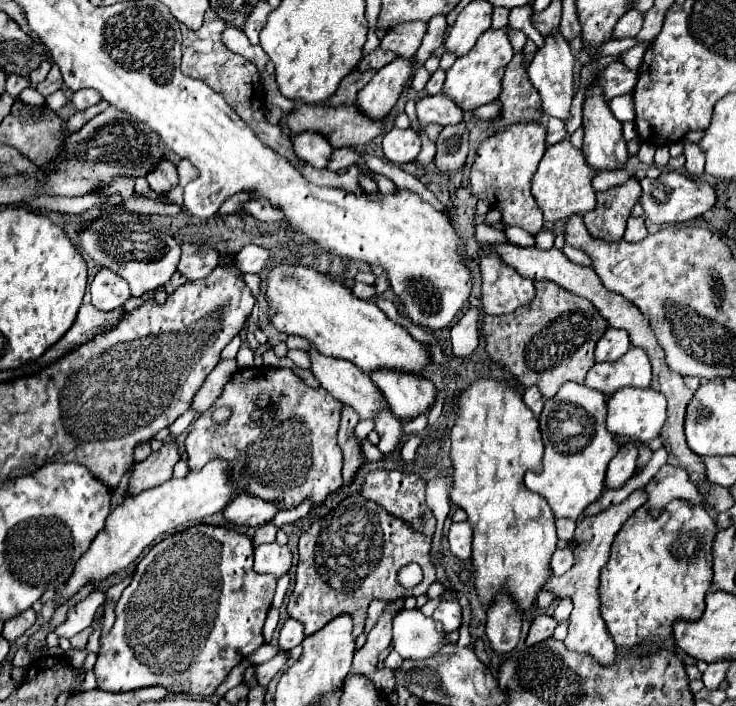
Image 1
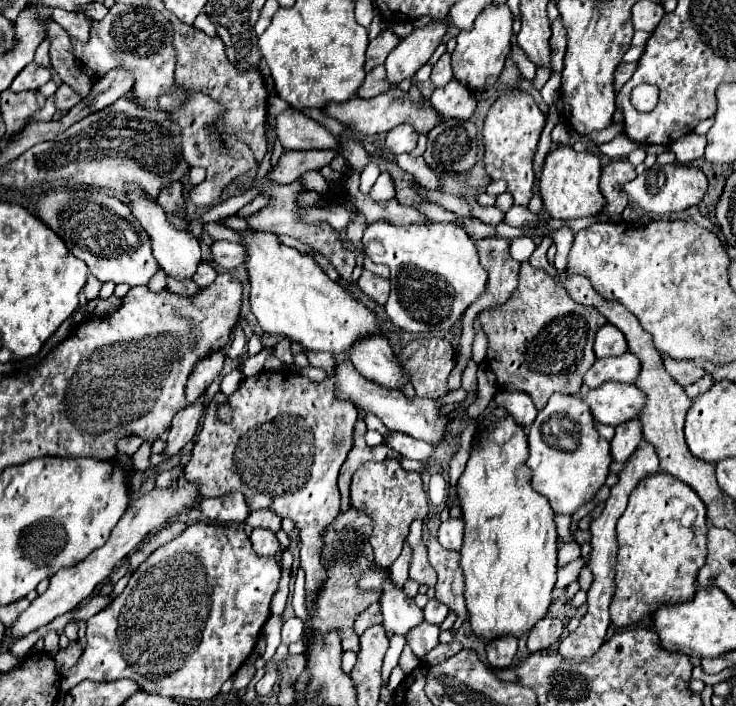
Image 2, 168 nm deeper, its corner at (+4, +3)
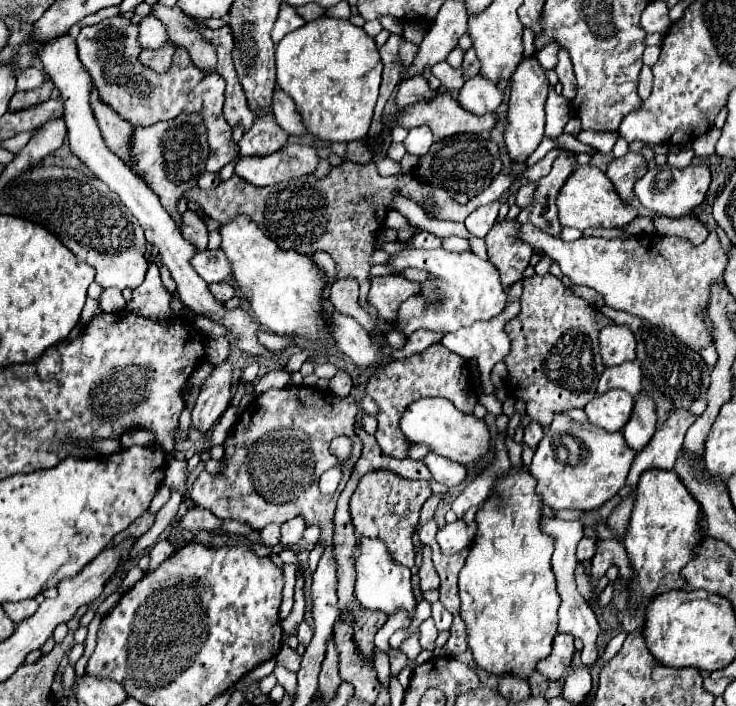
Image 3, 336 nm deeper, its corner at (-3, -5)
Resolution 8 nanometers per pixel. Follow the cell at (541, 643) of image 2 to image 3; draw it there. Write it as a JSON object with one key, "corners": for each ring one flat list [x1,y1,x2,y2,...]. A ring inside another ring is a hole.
{"corners":[[556,633,550,657,544,657,542,661,538,661,536,669,544,677,556,681,556,679,560,679,560,677,566,675,574,651,576,651,574,649,574,637,570,637,570,633]]}

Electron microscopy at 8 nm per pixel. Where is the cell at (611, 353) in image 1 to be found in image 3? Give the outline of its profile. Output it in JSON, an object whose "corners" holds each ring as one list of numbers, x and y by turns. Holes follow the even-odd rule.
{"corners":[[608,325,600,331,600,355,606,367,636,359,636,339,624,325]]}

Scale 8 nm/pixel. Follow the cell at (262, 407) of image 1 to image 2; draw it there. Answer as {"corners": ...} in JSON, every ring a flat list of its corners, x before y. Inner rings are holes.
{"corners":[[261,371,261,373,253,375,253,377,247,377,231,397,225,397,225,395,221,395,221,393,215,395,215,399,209,403,209,407,207,407,207,411,205,411,205,421,203,421,203,425,201,425,201,433,199,433,199,437,197,437,197,443,195,443,191,461,189,461,187,467,183,469,185,479,187,479,187,481,195,481,195,483,199,485,199,491,201,491,203,497,221,497,223,493,229,493,231,489,239,489,239,491,245,495,245,501,247,501,247,505,249,505,251,511,253,511,253,509,273,509,279,517,289,517,289,519,295,521,295,525,297,525,297,529,299,529,299,537,301,537,301,567,305,569,305,575,307,575,307,579,305,579,305,605,307,605,309,619,307,619,307,623,305,623,305,637,301,639,301,641,305,643,305,647,311,643,311,631,313,631,313,627,311,627,313,603,315,603,319,591,323,589,323,583,327,581,327,569,323,569,323,563,321,563,321,549,323,549,323,543,325,543,325,541,323,541,323,531,325,531,325,529,337,519,337,515,339,515,337,475,339,475,339,469,341,469,341,465,343,465,347,453,349,453,351,447,353,447,353,429,355,429,355,423,357,423,357,409,355,409,355,405,351,405,351,401,339,399,339,397,335,395,335,381,333,381,333,379,325,379,325,381,321,381,321,383,313,383,313,381,309,381,307,377,295,375,295,373,291,373,291,371,277,371,277,373],[221,403,229,403,231,409,233,409,233,417,231,417,231,421,227,421,227,423,217,419,217,407,219,407],[337,435,341,435,341,439,343,439,343,447,339,447,339,449,333,447,333,439,335,439]]}

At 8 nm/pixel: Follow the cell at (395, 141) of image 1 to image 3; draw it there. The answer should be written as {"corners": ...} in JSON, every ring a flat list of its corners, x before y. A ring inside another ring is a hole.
{"corners":[[424,125,410,129,410,131,408,131,408,137,404,139,406,151,412,153,412,155,418,155,418,157,426,155,432,143,434,143,432,131,430,131,430,127,424,127]]}

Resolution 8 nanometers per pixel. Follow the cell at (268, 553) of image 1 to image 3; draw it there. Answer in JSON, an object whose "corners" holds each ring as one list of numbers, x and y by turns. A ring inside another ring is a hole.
{"corners":[[266,525,260,531,260,539,264,547,276,547,280,545,280,525]]}

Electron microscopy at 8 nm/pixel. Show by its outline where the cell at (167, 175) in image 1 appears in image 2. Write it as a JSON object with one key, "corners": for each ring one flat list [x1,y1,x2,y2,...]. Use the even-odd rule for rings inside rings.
{"corners":[[175,183,171,185,171,189,163,189,163,193,159,195,159,205,169,213,169,215,177,215,179,209,185,209,185,195,183,195,183,183]]}

